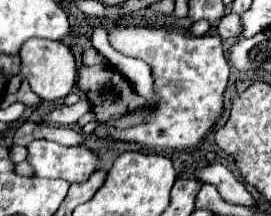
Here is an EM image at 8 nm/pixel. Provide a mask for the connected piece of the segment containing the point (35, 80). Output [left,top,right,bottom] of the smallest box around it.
[19,39,77,101]

